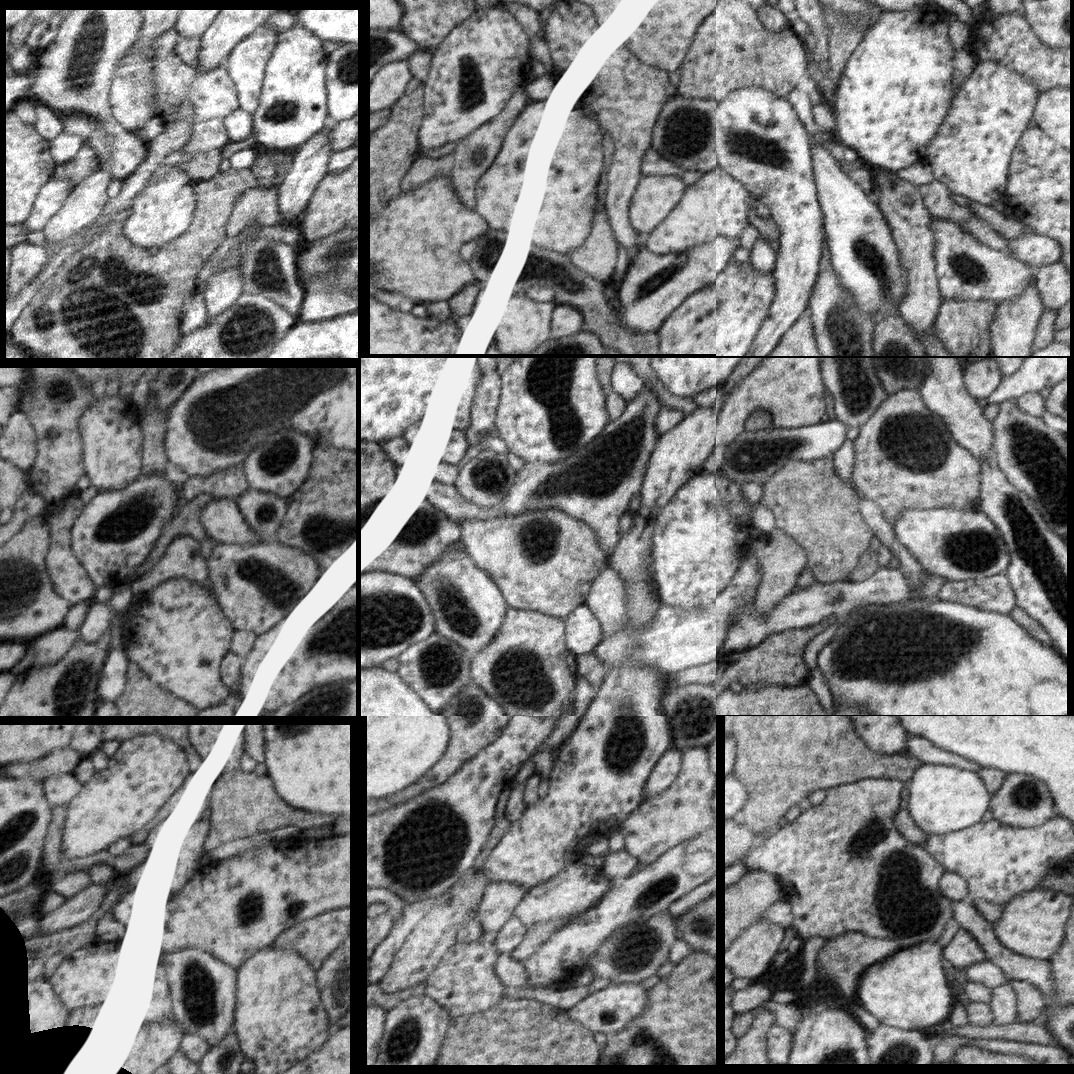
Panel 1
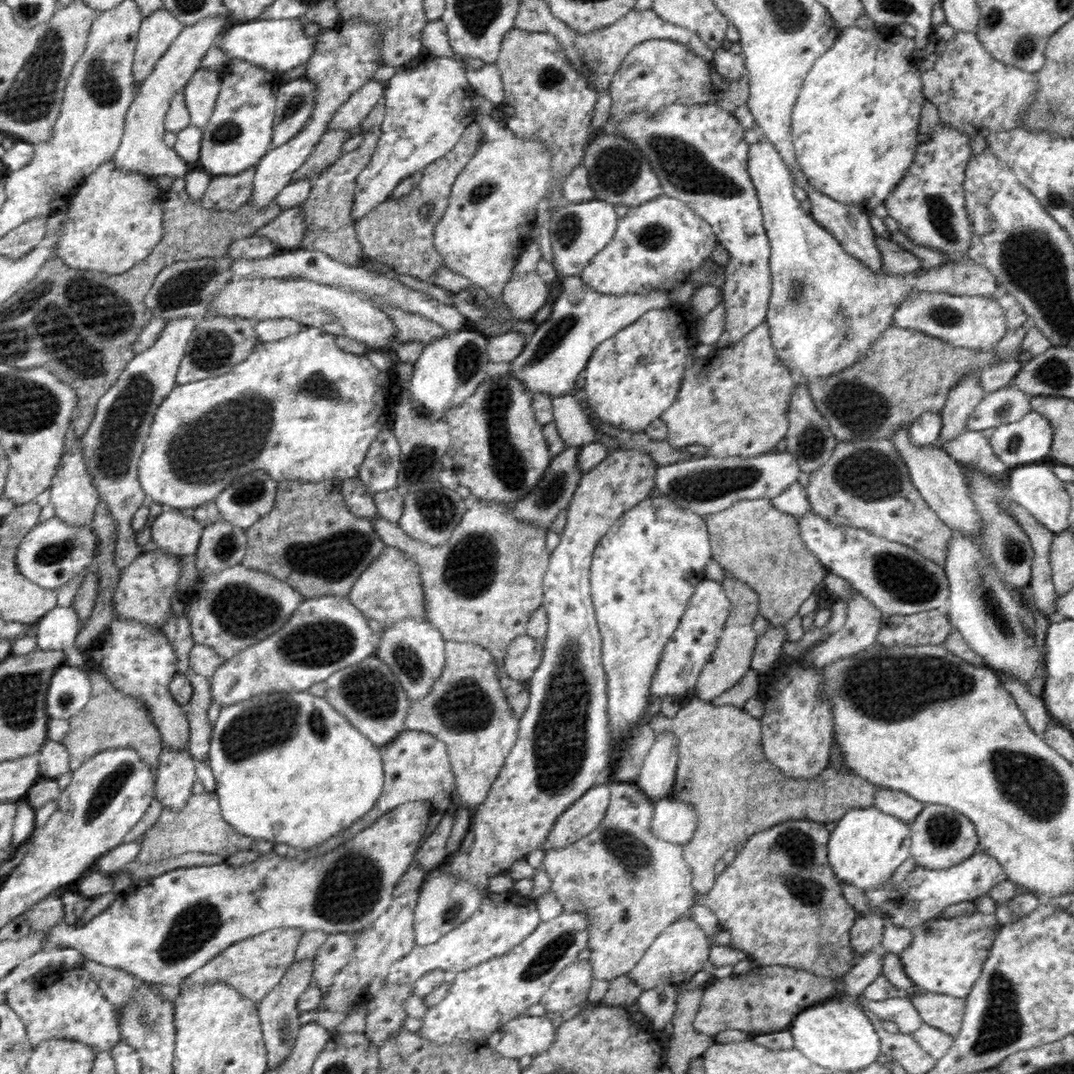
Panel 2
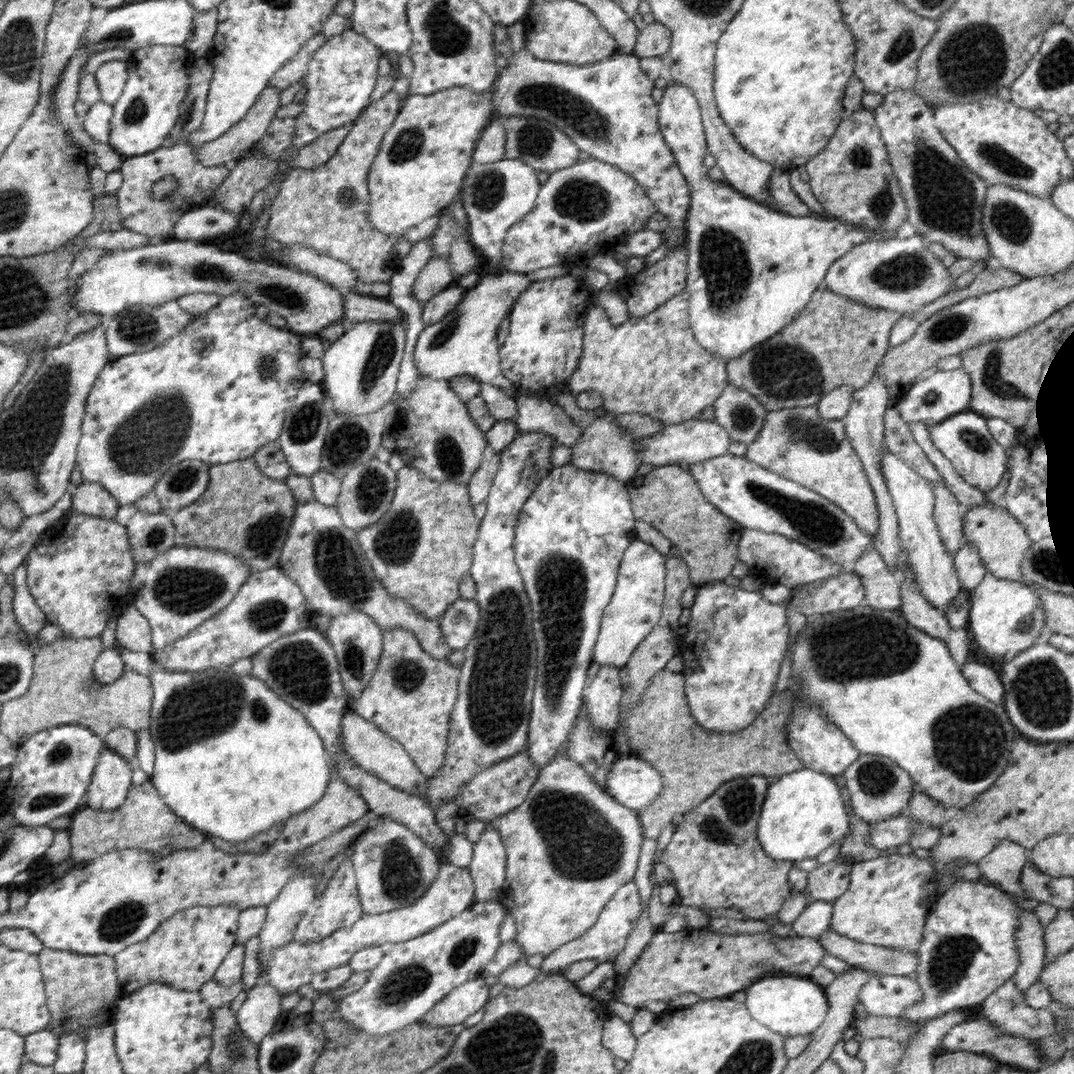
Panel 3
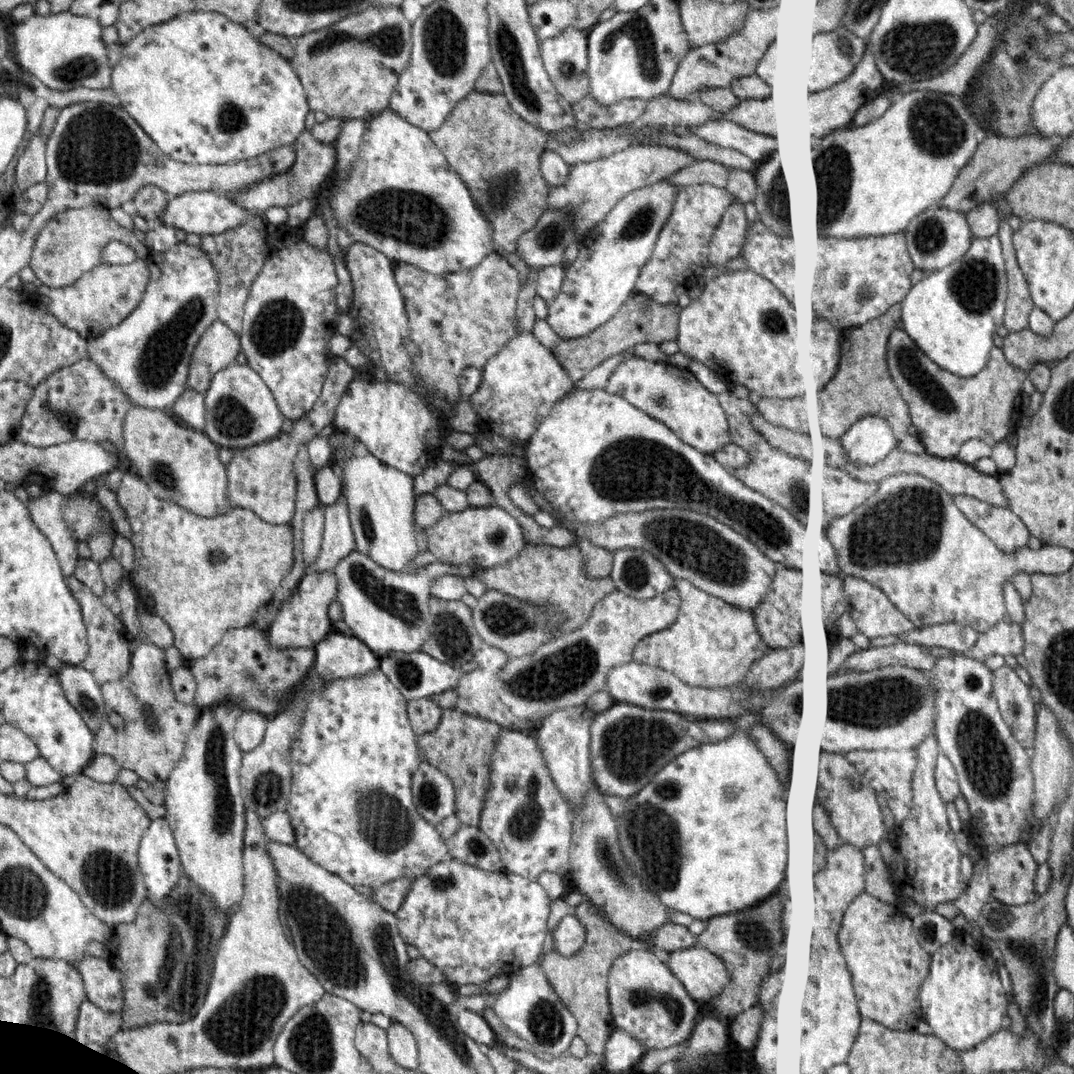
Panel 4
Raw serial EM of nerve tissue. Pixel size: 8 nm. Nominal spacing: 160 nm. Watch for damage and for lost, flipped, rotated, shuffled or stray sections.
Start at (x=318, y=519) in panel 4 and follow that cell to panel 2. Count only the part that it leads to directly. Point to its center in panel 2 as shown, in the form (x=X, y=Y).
(x=524, y=296)

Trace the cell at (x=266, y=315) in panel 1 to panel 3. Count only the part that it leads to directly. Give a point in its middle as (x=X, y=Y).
(x=137, y=329)

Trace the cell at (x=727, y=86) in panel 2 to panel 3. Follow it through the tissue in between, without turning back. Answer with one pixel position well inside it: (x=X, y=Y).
(x=563, y=31)

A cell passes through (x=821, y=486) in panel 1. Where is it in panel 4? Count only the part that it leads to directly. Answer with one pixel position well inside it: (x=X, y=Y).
(x=642, y=320)

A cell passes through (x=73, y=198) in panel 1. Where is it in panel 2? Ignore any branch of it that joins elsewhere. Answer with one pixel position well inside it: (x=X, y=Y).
(x=19, y=243)

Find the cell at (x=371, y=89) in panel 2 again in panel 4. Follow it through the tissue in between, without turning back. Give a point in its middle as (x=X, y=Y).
(x=46, y=511)

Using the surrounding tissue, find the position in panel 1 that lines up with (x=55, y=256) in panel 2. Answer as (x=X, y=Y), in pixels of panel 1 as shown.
(x=96, y=237)

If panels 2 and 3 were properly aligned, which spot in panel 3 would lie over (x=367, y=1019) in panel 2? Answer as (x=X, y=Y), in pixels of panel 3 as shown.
(x=312, y=991)

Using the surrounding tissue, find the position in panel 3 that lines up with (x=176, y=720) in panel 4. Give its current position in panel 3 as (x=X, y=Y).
(x=180, y=226)

